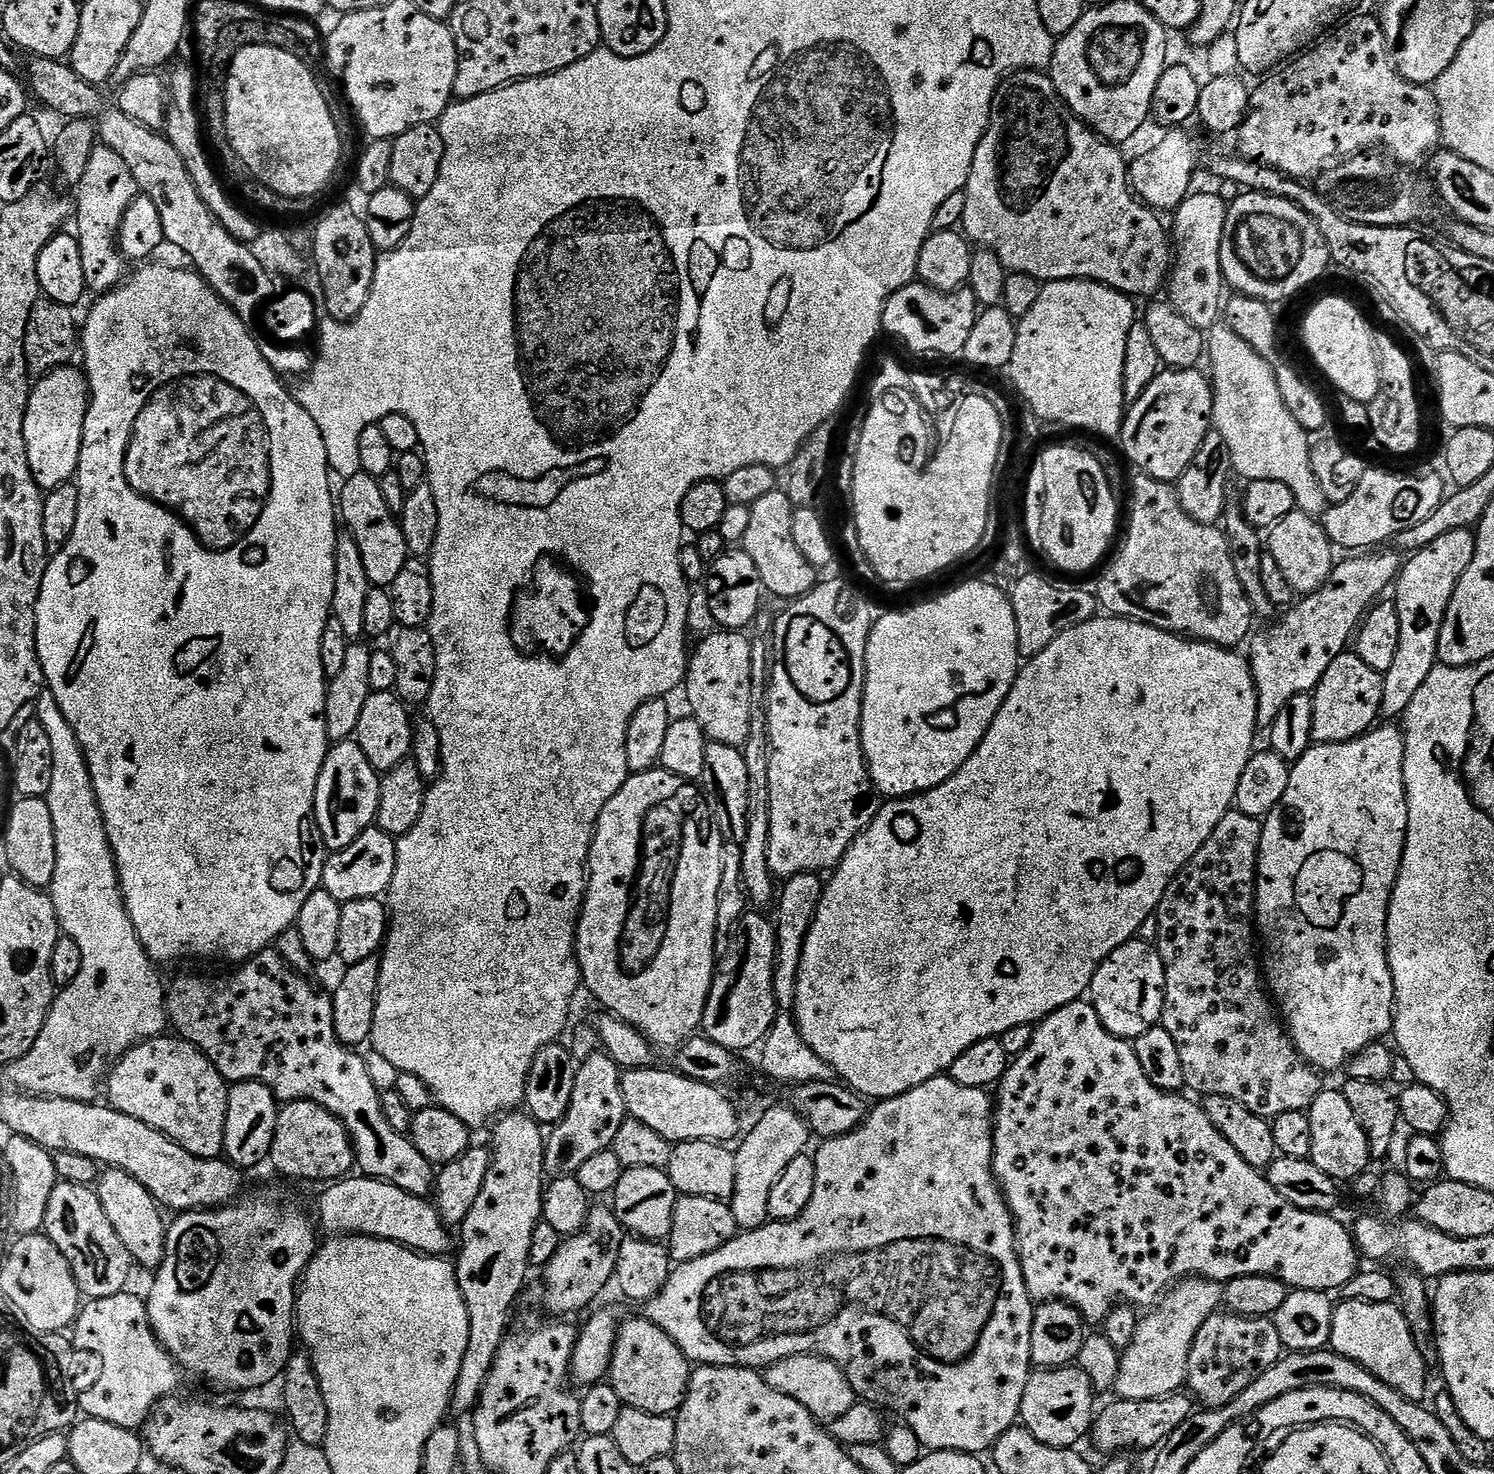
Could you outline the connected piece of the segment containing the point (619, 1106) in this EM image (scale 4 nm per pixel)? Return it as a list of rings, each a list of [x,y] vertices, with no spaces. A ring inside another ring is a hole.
[[[603,1050],[579,1061],[574,1094],[570,1094],[570,1110],[558,1123],[551,1125],[546,1136],[545,1177],[575,1176],[578,1166],[586,1163],[592,1155],[613,1147],[615,1135],[628,1116],[626,1098],[622,1098],[621,1075],[622,1069]]]

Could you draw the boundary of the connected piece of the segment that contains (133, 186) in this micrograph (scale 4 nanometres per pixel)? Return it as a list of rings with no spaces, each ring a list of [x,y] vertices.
[[[96,146],[90,154],[90,160],[83,171],[82,178],[74,186],[76,192],[76,229],[75,235],[82,250],[82,271],[86,274],[88,292],[103,294],[112,291],[125,279],[126,261],[120,253],[118,237],[120,223],[134,198],[141,195],[134,174],[114,150]]]

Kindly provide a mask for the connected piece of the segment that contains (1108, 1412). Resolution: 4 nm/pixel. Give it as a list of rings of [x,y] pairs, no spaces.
[[[1183,1391],[1174,1392],[1171,1396],[1165,1396],[1162,1400],[1122,1400],[1113,1399],[1113,1404],[1108,1404],[1104,1409],[1099,1409],[1098,1415],[1092,1421],[1090,1429],[1090,1441],[1100,1452],[1112,1452],[1108,1454],[1124,1454],[1127,1448],[1152,1448],[1164,1443],[1170,1434],[1174,1434],[1174,1430],[1178,1430],[1178,1426],[1182,1426],[1182,1422],[1186,1422],[1186,1418],[1190,1418],[1190,1414],[1194,1411],[1194,1400],[1191,1395],[1185,1394]]]

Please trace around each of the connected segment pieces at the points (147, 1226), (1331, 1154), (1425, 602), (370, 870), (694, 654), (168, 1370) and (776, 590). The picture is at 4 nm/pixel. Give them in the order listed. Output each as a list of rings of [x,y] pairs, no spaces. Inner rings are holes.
[[[105,1167],[94,1185],[94,1191],[102,1202],[102,1210],[106,1210],[110,1226],[114,1226],[118,1238],[122,1238],[122,1246],[126,1246],[133,1265],[140,1267],[141,1264],[149,1270],[160,1268],[166,1254],[168,1229],[162,1205],[152,1197],[150,1190],[146,1190],[138,1178],[117,1168]]]
[[[1322,1090],[1308,1107],[1307,1113],[1310,1118],[1310,1159],[1314,1166],[1318,1166],[1318,1170],[1322,1170],[1322,1174],[1337,1182],[1351,1182],[1369,1171],[1372,1151],[1368,1148],[1366,1130],[1362,1130],[1362,1122],[1358,1122],[1343,1091]]]
[[[1472,528],[1453,530],[1440,538],[1434,539],[1425,548],[1418,549],[1411,553],[1403,561],[1399,576],[1394,581],[1394,603],[1398,610],[1398,651],[1394,657],[1394,662],[1390,665],[1390,670],[1386,670],[1382,675],[1382,706],[1380,707],[1381,717],[1400,718],[1404,711],[1410,706],[1410,698],[1418,694],[1422,682],[1426,682],[1426,677],[1430,675],[1430,670],[1434,670],[1438,663],[1438,634],[1442,634],[1442,622],[1446,618],[1446,610],[1450,606],[1450,598],[1454,598],[1454,590],[1470,562],[1474,558],[1476,549],[1476,534]]]
[[[377,826],[367,828],[350,846],[332,852],[324,861],[323,888],[341,905],[355,900],[375,900],[387,893],[394,878],[396,865],[396,840],[390,833],[384,833]]]
[[[712,630],[708,637],[695,649],[691,649],[688,657],[688,675],[684,678],[682,693],[688,699],[691,719],[702,726],[705,736],[714,744],[734,746],[743,749],[750,734],[754,697],[752,694],[752,646],[753,641],[744,637],[740,630]]]
[[[125,1290],[110,1294],[110,1298],[88,1300],[76,1315],[70,1339],[77,1353],[96,1356],[100,1363],[96,1381],[78,1396],[79,1411],[85,1417],[140,1430],[152,1407],[177,1391],[181,1369],[154,1334],[143,1295],[135,1296],[132,1290]]]
[[[777,490],[770,494],[765,494],[763,498],[758,498],[750,508],[750,523],[746,529],[746,538],[742,545],[746,554],[750,554],[754,566],[758,569],[758,578],[762,578],[762,586],[769,597],[777,596],[783,602],[791,602],[805,596],[811,588],[818,583],[818,570],[810,562],[806,562],[806,557],[802,555],[802,550],[794,543],[794,514],[796,509],[792,507],[788,493]]]

